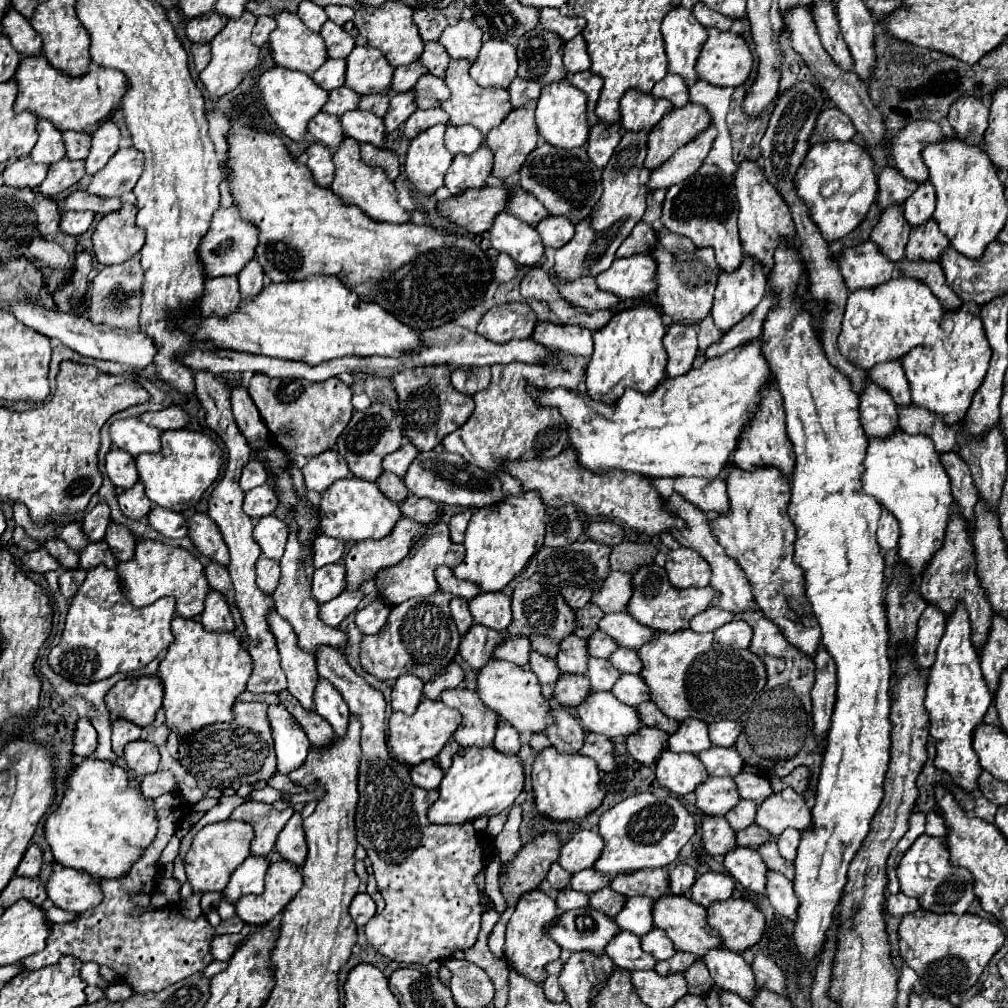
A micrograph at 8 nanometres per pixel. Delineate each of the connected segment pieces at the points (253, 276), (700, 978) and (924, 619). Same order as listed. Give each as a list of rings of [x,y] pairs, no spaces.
[[[251,259],[241,271],[239,271],[239,289],[243,297],[253,297],[261,291],[263,287],[263,269],[257,263],[257,259]]]
[[[699,960],[685,971],[688,992],[694,995],[705,995],[714,986],[714,981],[705,964]]]
[[[927,605],[919,617],[917,639],[915,639],[915,659],[921,669],[931,669],[935,663],[935,651],[945,633],[945,617],[937,607]]]

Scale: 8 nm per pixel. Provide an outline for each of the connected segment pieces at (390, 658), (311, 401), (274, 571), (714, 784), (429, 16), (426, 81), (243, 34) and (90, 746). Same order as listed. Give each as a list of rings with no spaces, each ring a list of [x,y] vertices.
[[[437,591],[429,597],[407,599],[393,609],[383,599],[375,599],[357,611],[355,625],[363,635],[369,635],[361,641],[361,667],[381,681],[395,681],[405,673],[417,675],[421,681],[433,679],[455,659],[459,649],[459,633],[449,611],[451,599],[451,595]]]
[[[255,373],[249,381],[249,395],[259,407],[275,443],[279,443],[291,457],[315,457],[331,449],[353,415],[353,393],[339,377],[331,377],[323,383],[311,383],[289,377],[269,379],[267,375]]]
[[[261,557],[257,563],[257,585],[259,585],[259,589],[263,589],[267,595],[271,595],[279,585],[279,577],[281,577],[279,563],[273,559]]]
[[[707,779],[695,789],[697,795],[697,809],[701,815],[725,815],[729,813],[739,801],[739,791],[733,779]]]
[[[417,9],[413,15],[423,41],[439,41],[441,33],[449,25],[449,19],[433,9]]]
[[[429,73],[419,79],[419,83],[415,85],[413,91],[417,93],[417,105],[421,109],[441,107],[441,103],[451,95],[445,81],[439,79],[439,77],[433,77]]]
[[[243,11],[243,15],[239,19],[231,19],[225,25],[225,29],[211,41],[213,57],[211,57],[211,63],[201,73],[201,81],[207,87],[211,97],[221,97],[221,95],[233,91],[243,81],[243,77],[257,65],[259,47],[251,43],[251,31],[253,31],[255,23],[257,23],[257,17],[249,11]]]
[[[79,719],[75,729],[75,755],[89,757],[97,749],[97,731],[89,719]]]

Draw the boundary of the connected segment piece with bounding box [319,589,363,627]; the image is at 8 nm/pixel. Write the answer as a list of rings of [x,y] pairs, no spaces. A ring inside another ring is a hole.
[[[345,589],[339,597],[335,597],[333,601],[327,601],[319,607],[319,617],[323,619],[323,623],[331,625],[331,627],[339,627],[339,623],[351,615],[353,611],[357,611],[359,601],[363,599],[363,593],[359,589]]]

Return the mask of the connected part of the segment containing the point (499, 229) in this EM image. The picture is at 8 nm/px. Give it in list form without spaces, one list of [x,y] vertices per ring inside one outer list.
[[[507,211],[499,215],[499,219],[495,219],[489,231],[489,239],[497,251],[511,255],[519,265],[525,267],[537,265],[545,253],[537,229]]]

